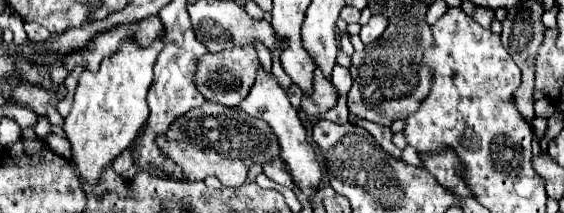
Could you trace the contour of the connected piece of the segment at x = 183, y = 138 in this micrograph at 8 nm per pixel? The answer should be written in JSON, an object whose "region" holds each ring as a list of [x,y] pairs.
{"region":[[[204,102],[200,108],[192,108],[188,114],[178,116],[164,134],[156,136],[156,146],[164,158],[182,168],[190,182],[216,176],[224,186],[232,188],[244,184],[250,166],[266,164],[280,154],[276,134],[264,120],[214,102]]]}

